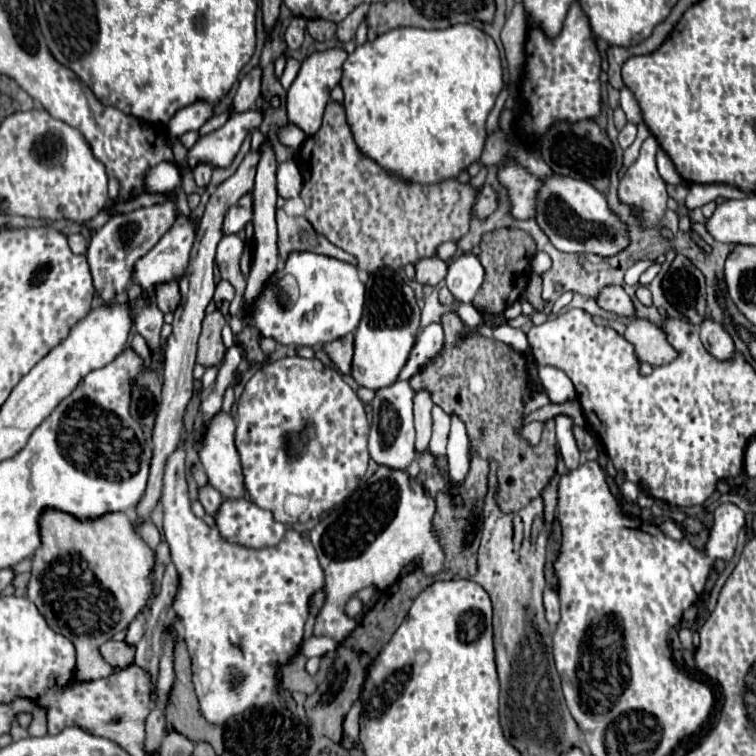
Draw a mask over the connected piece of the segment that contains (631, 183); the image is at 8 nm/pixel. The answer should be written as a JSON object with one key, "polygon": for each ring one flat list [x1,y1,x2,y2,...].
{"polygon":[[647,137,641,145,641,153,637,161,625,171,619,183,619,199,629,205,637,205,643,215,643,225,651,227,657,225,667,207,667,191,665,181,657,173,655,167,655,153,659,145,655,137]]}

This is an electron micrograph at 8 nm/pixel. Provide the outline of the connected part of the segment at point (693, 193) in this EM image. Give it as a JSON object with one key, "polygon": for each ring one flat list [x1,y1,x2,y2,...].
{"polygon":[[691,185,689,195,685,199,685,207,687,207,687,211,693,211,697,207,703,207,703,205,715,201,717,197,741,199,743,193,729,185]]}

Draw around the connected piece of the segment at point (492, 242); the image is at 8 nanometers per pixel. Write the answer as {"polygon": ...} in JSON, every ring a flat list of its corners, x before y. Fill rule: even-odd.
{"polygon":[[503,227,491,233,485,233,481,237,479,249,481,249,479,259,485,267,485,281,479,293,475,295,473,305,485,315,501,315,511,303,515,303,521,297,531,273,531,259,537,253,537,245,529,233,517,227]]}

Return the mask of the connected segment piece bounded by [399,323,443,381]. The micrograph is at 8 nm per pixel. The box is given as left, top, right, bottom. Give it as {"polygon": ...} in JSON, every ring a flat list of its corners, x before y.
{"polygon":[[431,323,427,325,419,337,417,337,417,343,409,355,409,361,407,365,403,367,403,371,399,373,399,377,403,381,411,379,421,367,425,367,433,357,437,357,437,353,441,351,443,347,443,327,439,323]]}

